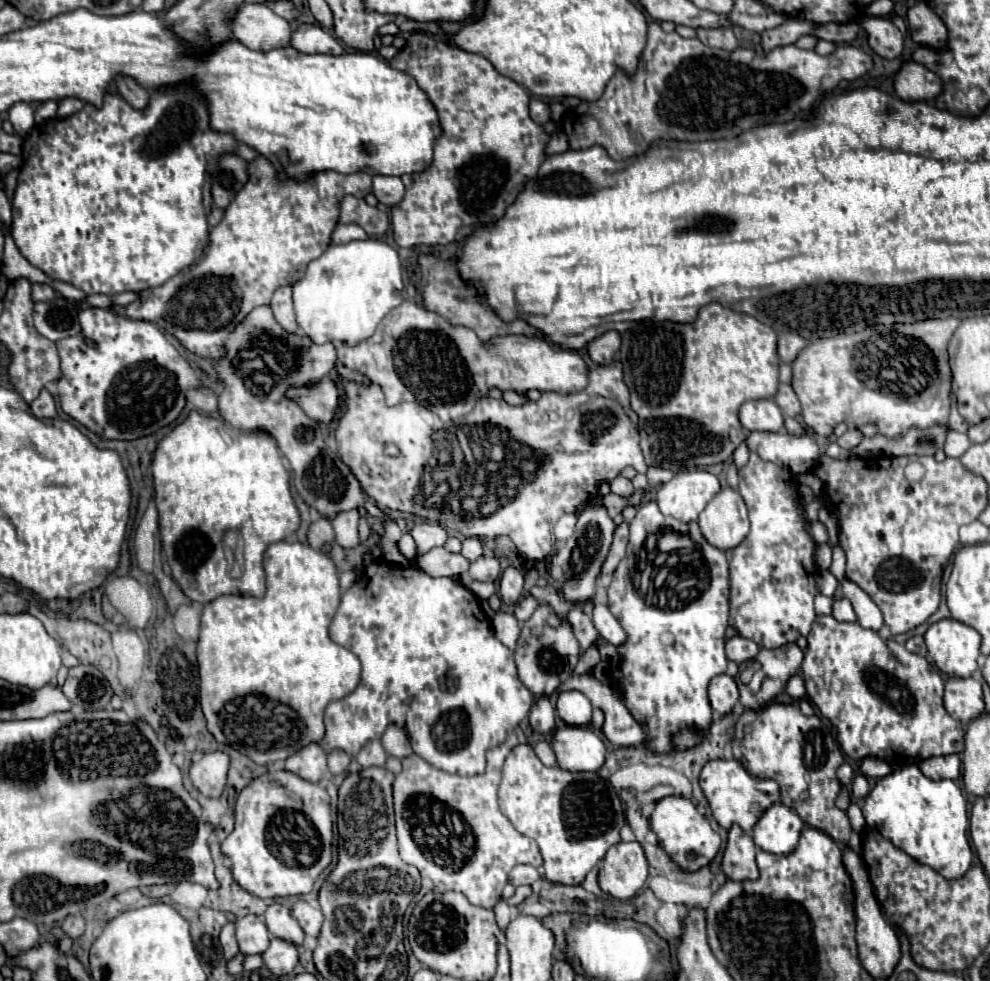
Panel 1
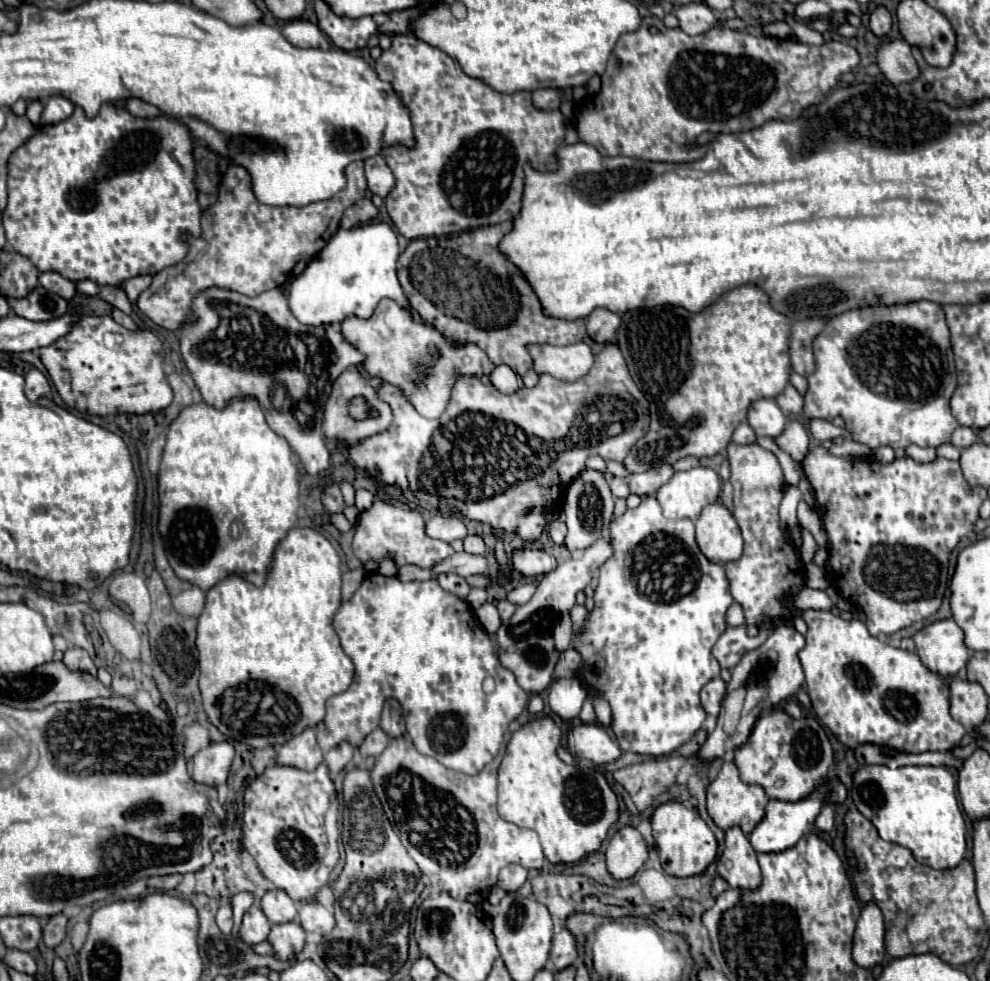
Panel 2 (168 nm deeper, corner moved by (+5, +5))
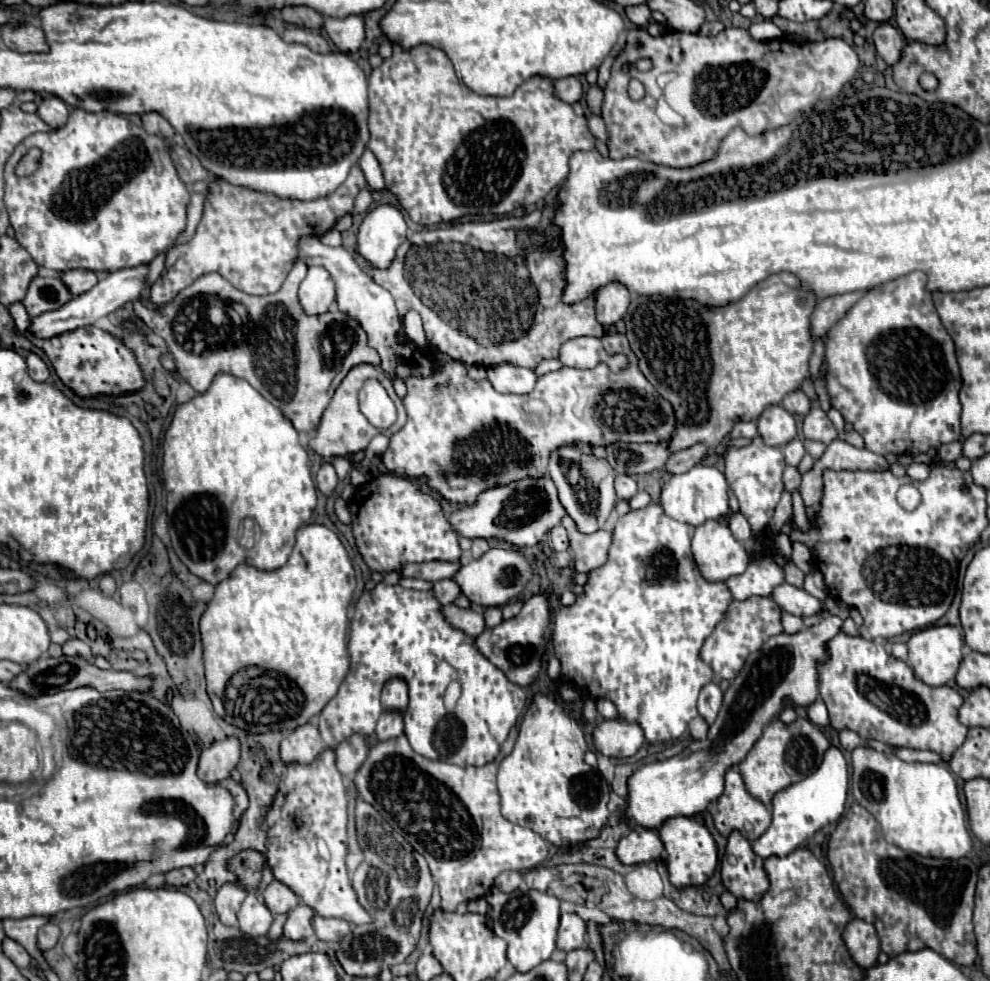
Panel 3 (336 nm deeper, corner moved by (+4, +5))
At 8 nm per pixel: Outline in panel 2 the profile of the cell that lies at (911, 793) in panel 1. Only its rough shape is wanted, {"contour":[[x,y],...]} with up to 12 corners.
{"contour":[[863,765],[851,797],[881,839],[949,869],[967,825],[948,767]]}

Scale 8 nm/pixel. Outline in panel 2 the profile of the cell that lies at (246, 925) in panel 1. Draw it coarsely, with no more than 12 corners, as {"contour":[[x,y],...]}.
{"contour":[[259,905],[245,911],[241,939],[261,943],[271,931],[269,919]]}

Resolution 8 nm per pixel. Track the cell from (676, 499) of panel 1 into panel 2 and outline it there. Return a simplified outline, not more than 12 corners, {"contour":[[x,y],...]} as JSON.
{"contour":[[679,471],[657,491],[667,519],[691,519],[715,503],[721,477]]}

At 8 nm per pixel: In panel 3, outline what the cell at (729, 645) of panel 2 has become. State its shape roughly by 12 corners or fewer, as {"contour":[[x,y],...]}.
{"contour":[[772,599],[730,603],[700,655],[732,681],[752,651],[782,633]]}

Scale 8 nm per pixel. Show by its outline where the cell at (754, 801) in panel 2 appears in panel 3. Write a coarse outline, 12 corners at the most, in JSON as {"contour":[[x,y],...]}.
{"contour":[[738,769],[726,771],[716,801],[716,829],[756,841],[772,813],[746,791]]}

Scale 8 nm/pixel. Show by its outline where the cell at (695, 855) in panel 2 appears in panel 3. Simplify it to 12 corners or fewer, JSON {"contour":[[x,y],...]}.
{"contour":[[670,817],[658,829],[674,887],[702,885],[718,847],[704,823]]}

